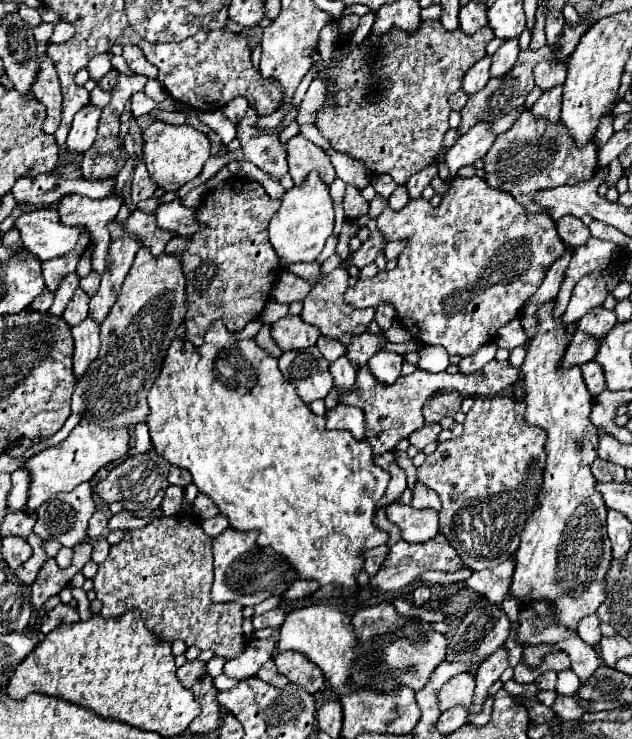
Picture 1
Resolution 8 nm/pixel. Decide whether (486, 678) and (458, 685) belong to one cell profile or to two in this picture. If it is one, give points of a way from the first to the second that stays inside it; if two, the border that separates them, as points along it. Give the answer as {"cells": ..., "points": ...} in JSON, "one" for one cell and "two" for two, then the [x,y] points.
{"cells":"two","points":[[468,709],[471,707],[471,702],[473,701],[476,686],[476,673]]}

